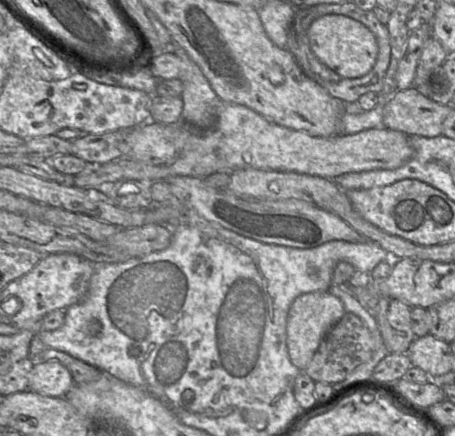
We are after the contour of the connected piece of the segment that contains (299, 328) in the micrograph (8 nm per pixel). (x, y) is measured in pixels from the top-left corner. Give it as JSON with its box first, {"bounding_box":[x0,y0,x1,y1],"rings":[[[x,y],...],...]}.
{"bounding_box":[286,291,346,371],"rings":[[[329,291],[313,292],[298,296],[289,309],[286,325],[286,344],[290,360],[304,371],[322,339],[346,313],[342,301]]]}

